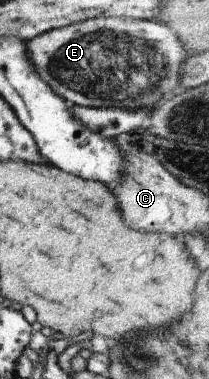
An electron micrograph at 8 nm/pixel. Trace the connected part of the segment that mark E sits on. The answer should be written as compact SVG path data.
M102 17L41 33L27 41L27 53L39 77L69 105L93 109L154 107L179 86L185 44L169 27L149 20Z

